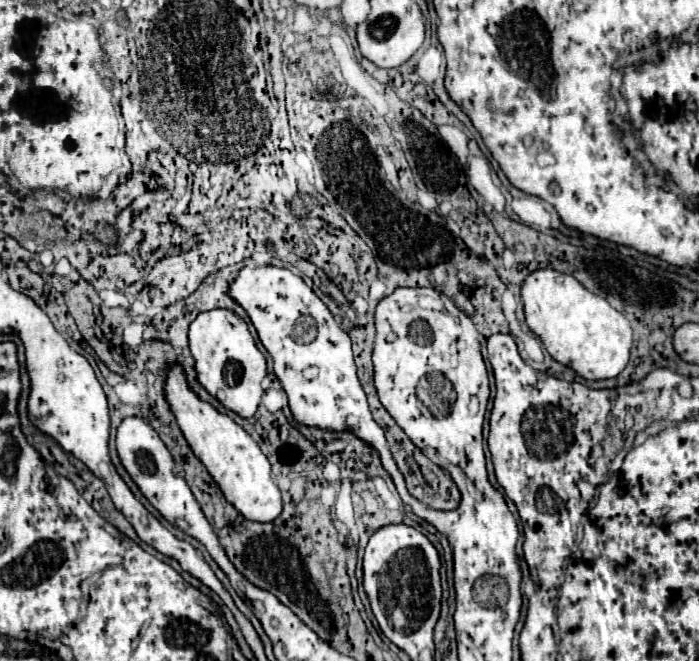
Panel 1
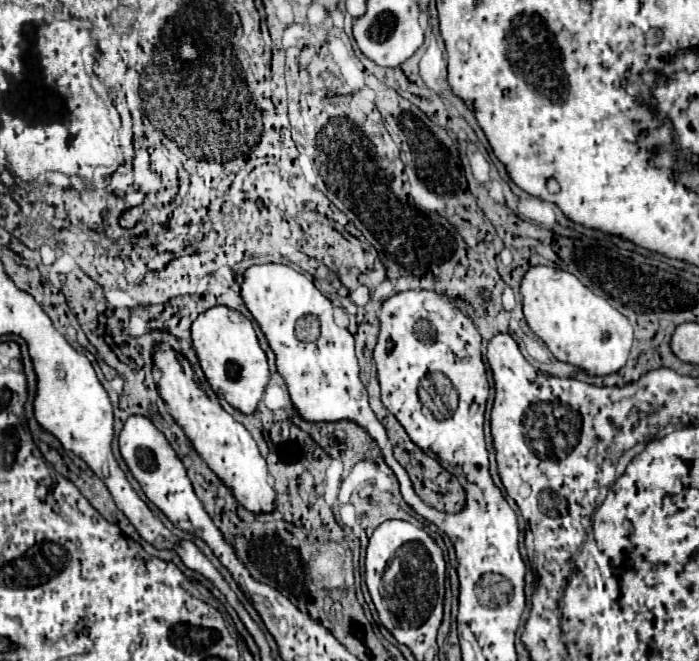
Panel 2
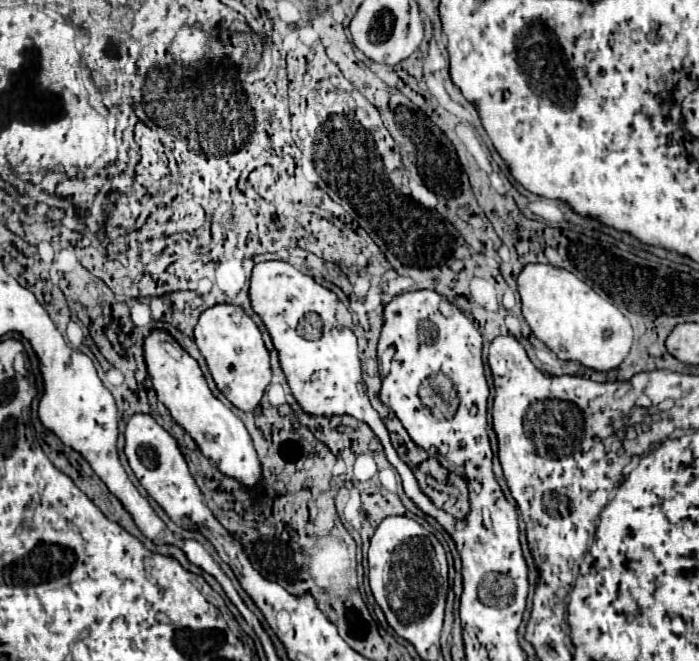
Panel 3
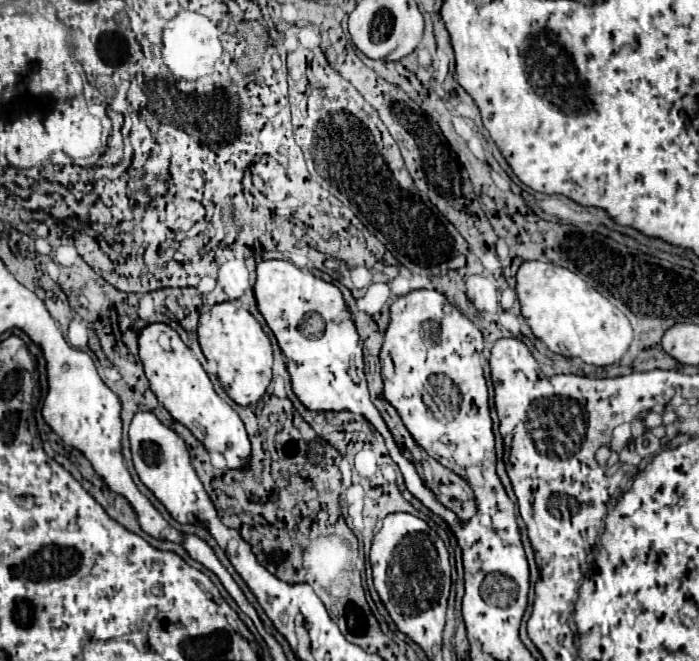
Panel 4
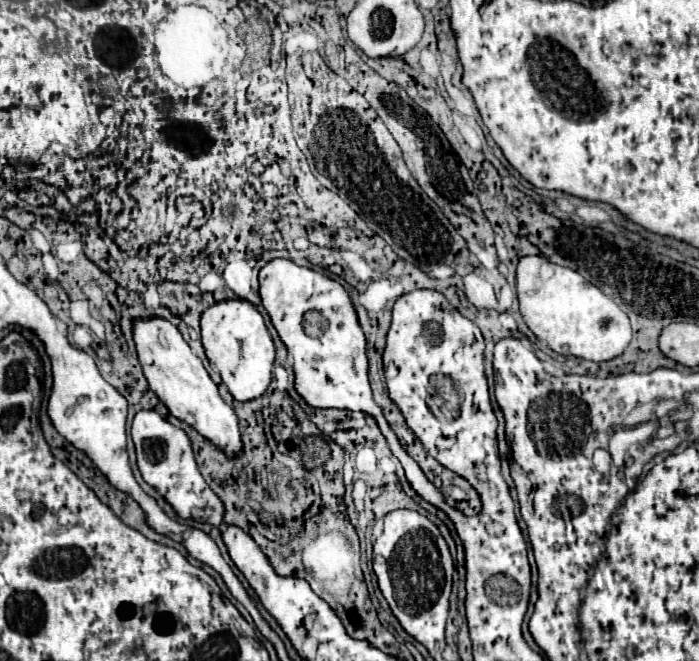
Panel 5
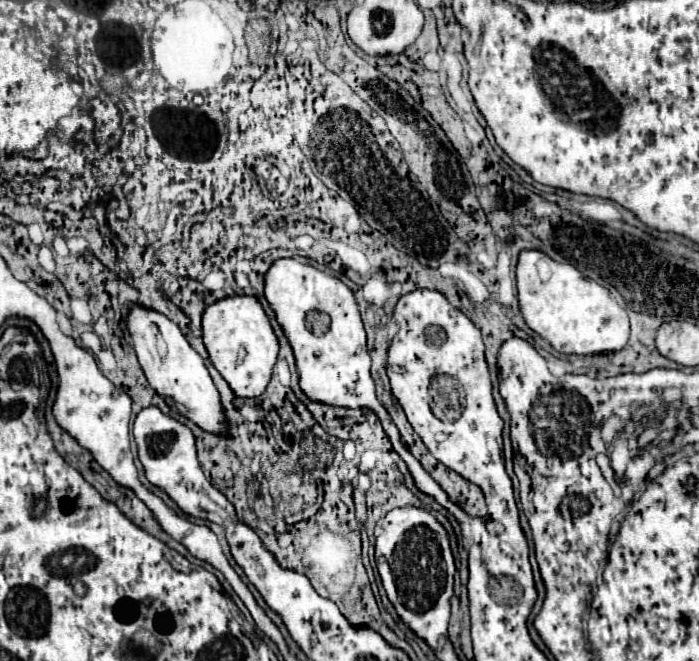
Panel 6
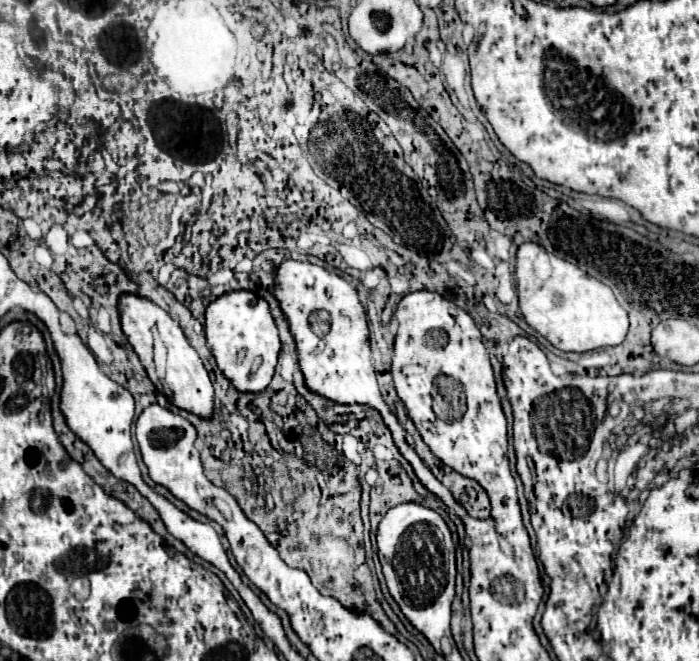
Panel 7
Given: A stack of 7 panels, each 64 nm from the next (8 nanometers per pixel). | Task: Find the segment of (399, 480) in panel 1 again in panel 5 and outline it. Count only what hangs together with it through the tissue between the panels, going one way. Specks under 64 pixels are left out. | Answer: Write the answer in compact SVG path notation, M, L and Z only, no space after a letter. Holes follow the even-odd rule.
M272 260L260 270L260 296L262 304L270 316L302 316L302 360L294 360L296 390L312 408L340 408L340 410L362 410L376 418L382 434L386 436L392 454L402 462L406 478L412 488L436 508L442 508L456 528L502 528L502 524L482 524L482 514L462 516L462 512L452 512L438 488L424 476L420 466L406 454L400 446L394 430L386 422L382 408L372 398L372 388L368 382L368 358L366 358L366 338L360 330L360 322L352 300L344 286L322 272L306 266L298 266L292 260Z

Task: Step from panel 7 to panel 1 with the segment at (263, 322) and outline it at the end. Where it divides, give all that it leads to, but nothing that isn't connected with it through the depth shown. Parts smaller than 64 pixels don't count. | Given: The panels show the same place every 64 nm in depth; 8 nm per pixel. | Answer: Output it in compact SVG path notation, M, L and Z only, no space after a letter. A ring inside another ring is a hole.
M216 308L202 312L190 324L190 352L196 360L200 384L228 410L242 418L252 418L264 394L262 380L266 378L266 358L256 348L248 324L232 310Z

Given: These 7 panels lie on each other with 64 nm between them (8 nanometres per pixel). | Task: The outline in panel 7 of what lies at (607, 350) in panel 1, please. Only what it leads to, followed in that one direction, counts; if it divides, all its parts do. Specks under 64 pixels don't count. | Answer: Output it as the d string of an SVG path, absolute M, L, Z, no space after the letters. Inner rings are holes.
M526 242L518 246L516 280L524 320L558 350L588 352L616 346L626 338L628 314L618 304L614 292L600 280L582 272L576 264L546 252L540 244Z

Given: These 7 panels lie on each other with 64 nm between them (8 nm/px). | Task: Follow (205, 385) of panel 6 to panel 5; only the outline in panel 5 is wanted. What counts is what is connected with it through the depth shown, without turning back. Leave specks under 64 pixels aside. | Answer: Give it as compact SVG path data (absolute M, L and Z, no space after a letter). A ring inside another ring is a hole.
M136 318L132 332L138 360L150 384L150 390L166 404L170 414L194 426L202 436L206 436L228 456L238 454L242 450L238 418L232 408L220 398L218 386L208 376L202 360L190 350L180 330L164 318Z

